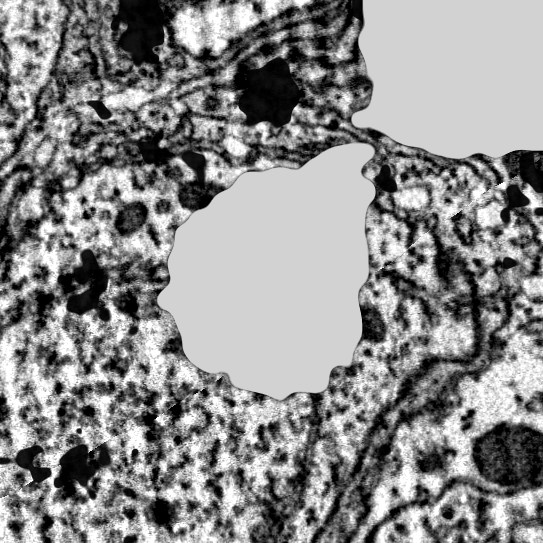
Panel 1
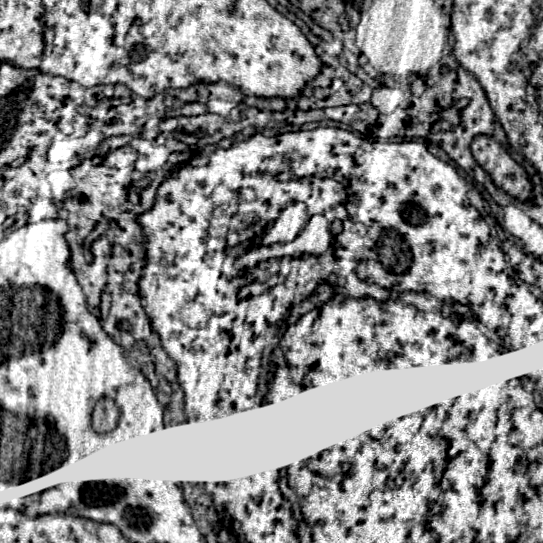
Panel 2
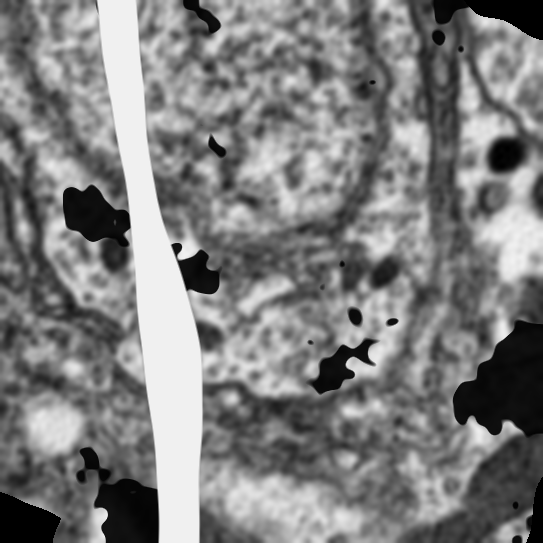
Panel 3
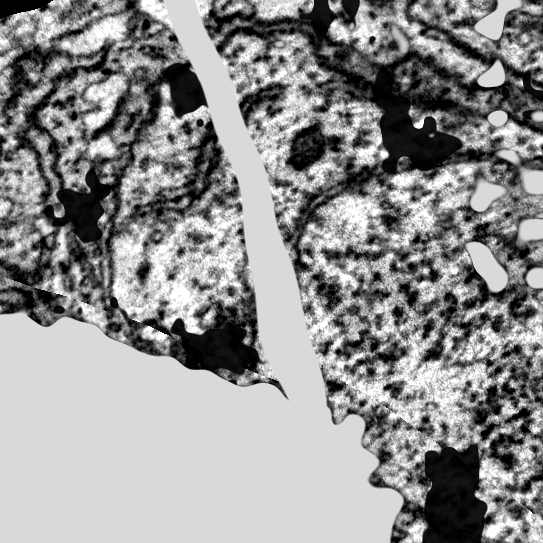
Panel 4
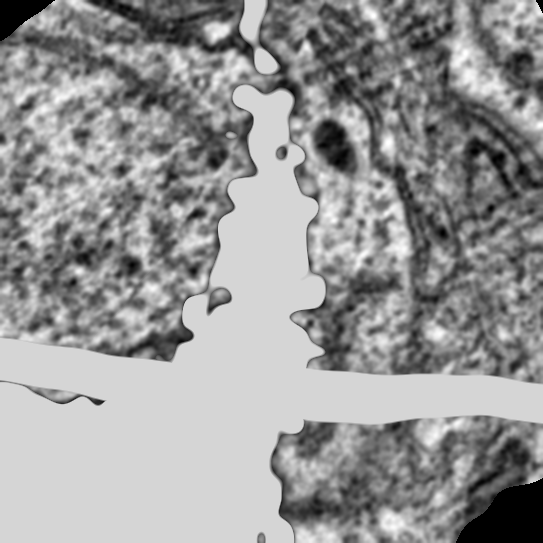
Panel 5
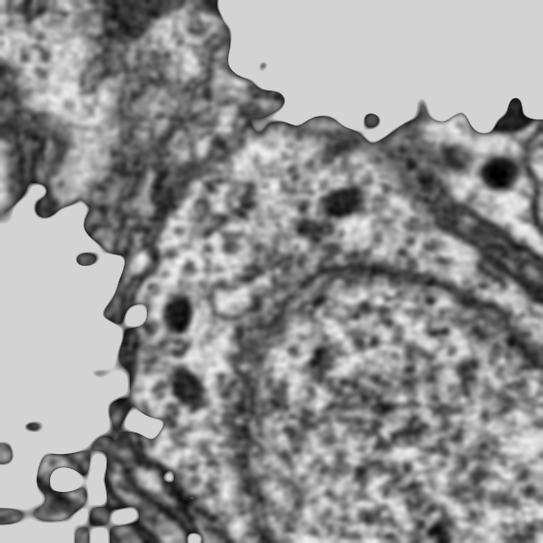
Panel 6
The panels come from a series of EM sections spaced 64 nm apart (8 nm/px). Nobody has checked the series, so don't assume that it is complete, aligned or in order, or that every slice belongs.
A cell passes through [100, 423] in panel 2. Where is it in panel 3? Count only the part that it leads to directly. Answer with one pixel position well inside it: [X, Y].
[494, 194]

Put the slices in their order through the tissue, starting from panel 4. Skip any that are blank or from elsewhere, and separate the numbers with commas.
4, 5, 1, 6, 3, 2

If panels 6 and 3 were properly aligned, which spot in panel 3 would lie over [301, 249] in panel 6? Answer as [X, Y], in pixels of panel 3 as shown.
[331, 273]

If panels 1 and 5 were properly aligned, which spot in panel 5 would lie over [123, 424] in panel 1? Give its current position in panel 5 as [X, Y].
[68, 233]

